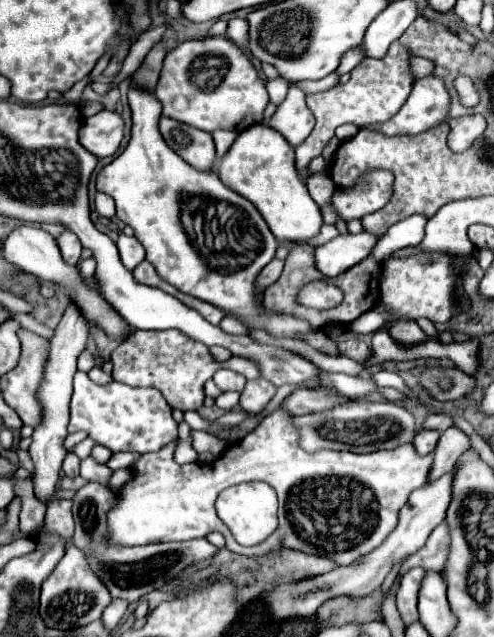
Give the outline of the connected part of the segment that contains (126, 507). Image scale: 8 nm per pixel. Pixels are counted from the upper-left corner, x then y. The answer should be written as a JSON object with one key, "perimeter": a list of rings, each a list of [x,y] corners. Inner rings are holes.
{"perimeter":[[[277,408],[267,418],[263,418],[263,422],[253,432],[249,432],[237,444],[233,442],[227,448],[227,454],[217,458],[213,464],[197,462],[197,464],[177,466],[173,462],[175,442],[171,442],[171,446],[159,452],[143,454],[137,460],[137,464],[131,468],[133,480],[127,486],[111,488],[111,492],[115,494],[115,504],[107,512],[107,536],[105,536],[107,544],[143,546],[143,544],[157,544],[157,542],[171,542],[171,540],[193,540],[193,538],[203,538],[213,530],[219,530],[227,540],[227,550],[241,556],[259,558],[259,556],[277,552],[281,548],[291,548],[305,554],[327,556],[337,566],[347,566],[357,558],[375,550],[375,546],[379,546],[383,538],[387,538],[387,534],[397,526],[397,514],[401,506],[407,502],[409,494],[427,482],[427,472],[431,468],[433,454],[427,454],[421,458],[419,454],[415,454],[415,448],[411,444],[401,444],[393,450],[377,450],[371,454],[351,454],[351,452],[333,452],[333,450],[307,454],[299,446],[297,430],[291,426],[289,418],[291,414]],[[249,480],[263,480],[275,488],[279,496],[279,506],[283,506],[283,524],[275,530],[275,534],[271,534],[271,538],[267,538],[267,542],[253,548],[243,548],[235,542],[229,528],[217,516],[215,500],[221,490]]]}

